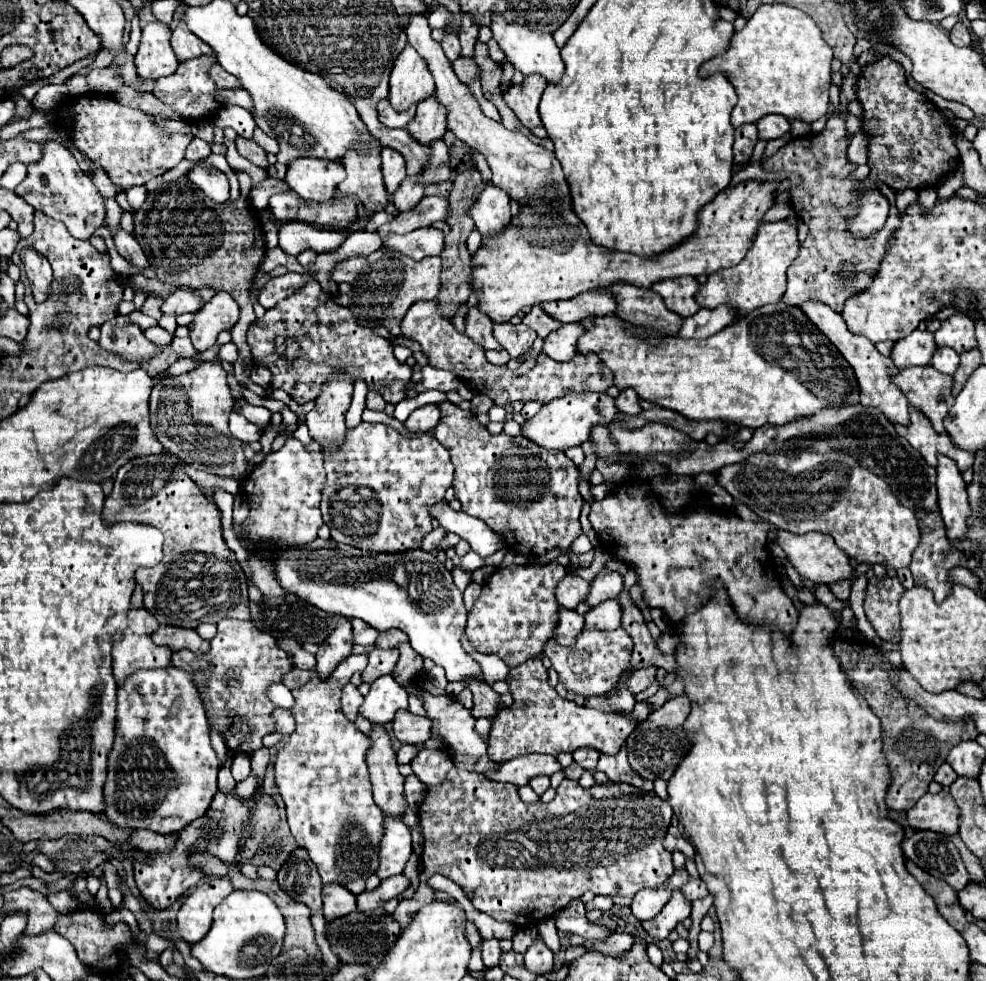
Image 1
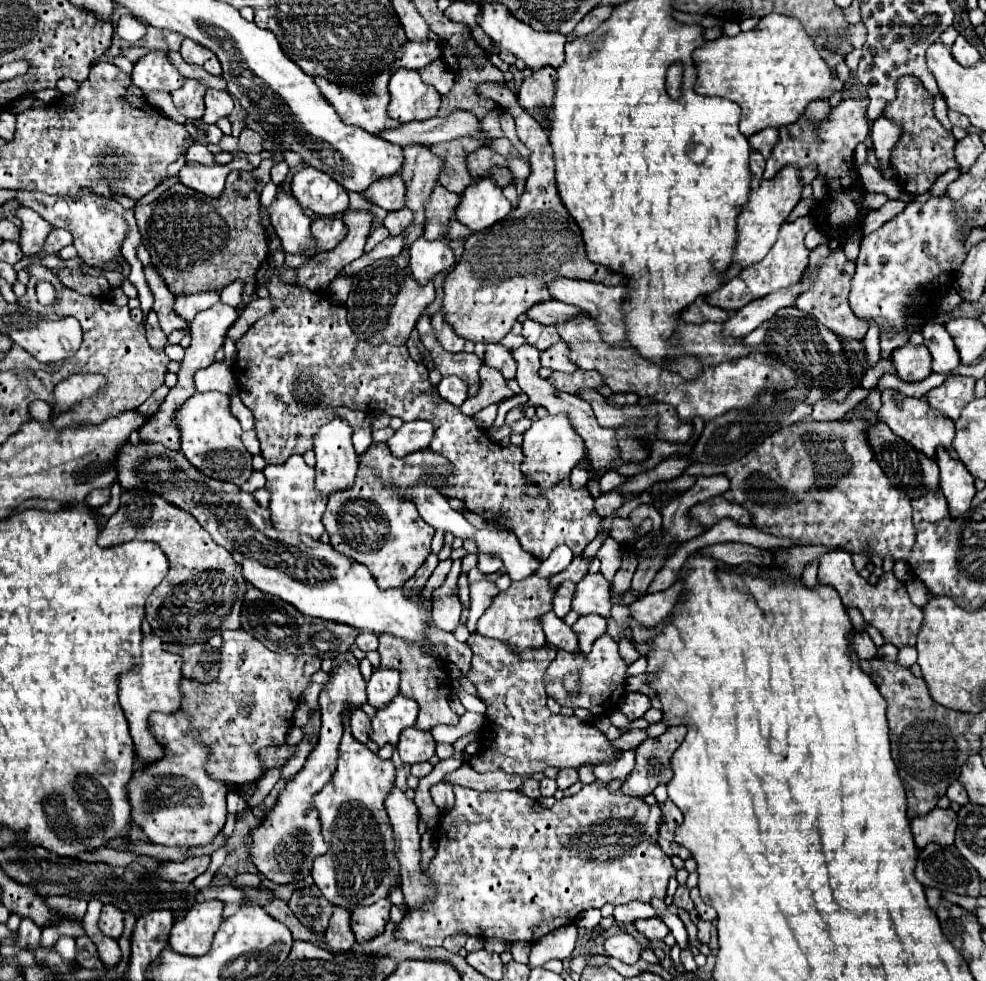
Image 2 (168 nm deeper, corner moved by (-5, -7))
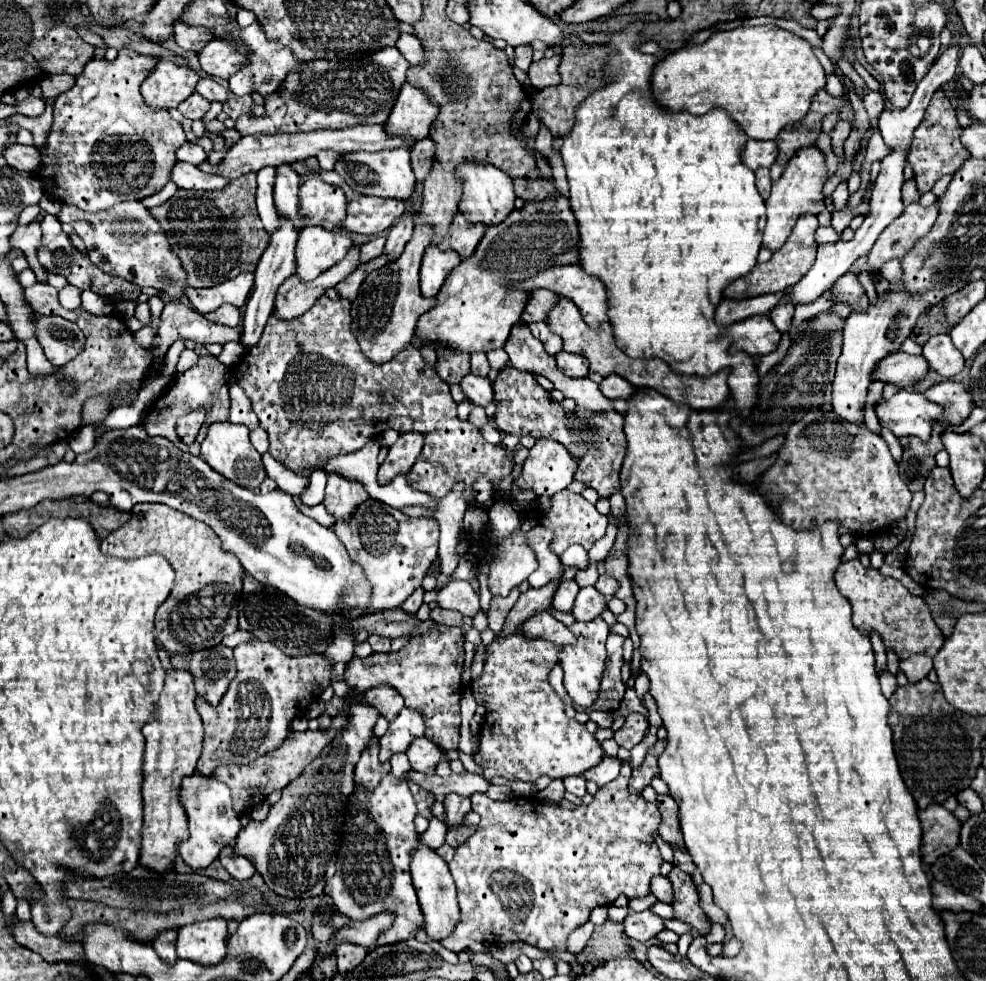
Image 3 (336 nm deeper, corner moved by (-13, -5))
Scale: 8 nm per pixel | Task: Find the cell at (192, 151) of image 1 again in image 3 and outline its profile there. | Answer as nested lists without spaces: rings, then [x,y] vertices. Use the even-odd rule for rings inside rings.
[[[186,142],[184,146],[180,146],[176,150],[176,160],[180,162],[188,162],[188,164],[200,164],[206,160],[206,152],[202,150],[202,146],[194,144],[194,142]]]

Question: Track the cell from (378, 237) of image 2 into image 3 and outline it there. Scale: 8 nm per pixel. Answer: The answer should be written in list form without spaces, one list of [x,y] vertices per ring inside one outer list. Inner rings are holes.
[[[376,236],[376,238],[372,238],[370,242],[362,244],[362,246],[360,246],[360,260],[362,260],[362,262],[368,262],[368,260],[380,256],[382,250],[384,250],[384,242],[386,242],[384,236]]]

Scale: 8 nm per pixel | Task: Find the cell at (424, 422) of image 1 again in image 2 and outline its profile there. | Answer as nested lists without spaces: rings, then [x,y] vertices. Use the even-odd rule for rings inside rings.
[[[416,420],[406,422],[400,430],[396,430],[394,436],[388,440],[388,446],[394,456],[404,456],[430,446],[432,438],[434,438],[434,426],[430,422]]]

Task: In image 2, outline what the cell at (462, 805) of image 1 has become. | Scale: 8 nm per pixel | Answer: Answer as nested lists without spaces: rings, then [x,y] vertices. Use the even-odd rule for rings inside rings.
[[[592,782],[592,784],[584,784],[582,790],[574,796],[566,796],[562,800],[558,800],[552,808],[544,808],[538,804],[538,800],[528,798],[524,792],[520,790],[506,790],[506,792],[476,792],[472,788],[466,786],[454,786],[454,794],[456,794],[456,804],[452,806],[452,810],[440,814],[440,824],[438,824],[438,850],[436,856],[432,858],[430,866],[428,866],[428,880],[430,884],[436,888],[436,896],[428,902],[424,902],[420,908],[412,908],[406,912],[404,920],[396,926],[394,930],[394,940],[406,940],[406,942],[418,942],[422,946],[442,946],[442,940],[454,932],[468,932],[472,936],[480,936],[480,938],[502,938],[506,942],[516,942],[516,940],[526,940],[526,942],[536,942],[542,936],[546,936],[548,932],[566,926],[570,922],[576,920],[576,916],[580,916],[582,912],[590,910],[590,908],[602,908],[604,904],[628,904],[632,900],[638,902],[650,902],[652,898],[666,898],[666,888],[668,888],[668,880],[672,876],[676,876],[676,868],[672,866],[672,860],[660,850],[656,838],[660,834],[660,822],[662,822],[662,810],[658,804],[648,806],[644,800],[640,798],[628,798],[622,792],[614,792],[610,794],[606,790],[606,786],[602,782]]]

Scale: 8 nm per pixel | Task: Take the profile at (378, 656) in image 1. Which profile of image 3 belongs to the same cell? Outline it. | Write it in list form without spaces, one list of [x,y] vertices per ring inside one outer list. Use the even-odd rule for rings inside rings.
[[[376,686],[368,690],[364,694],[364,700],[368,700],[368,704],[372,704],[372,708],[376,708],[388,722],[392,722],[404,708],[404,698],[390,686]]]

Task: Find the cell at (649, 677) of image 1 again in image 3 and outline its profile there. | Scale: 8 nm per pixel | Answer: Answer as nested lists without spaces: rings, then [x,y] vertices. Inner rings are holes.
[[[632,712],[626,718],[624,726],[614,734],[614,740],[616,740],[618,746],[624,746],[626,750],[632,750],[644,738],[646,730],[648,730],[648,720],[644,718],[644,714]]]

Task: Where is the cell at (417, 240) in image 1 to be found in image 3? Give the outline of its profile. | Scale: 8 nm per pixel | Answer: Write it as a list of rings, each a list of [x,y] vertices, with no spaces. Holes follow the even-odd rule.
[[[428,248],[420,268],[420,292],[426,298],[432,298],[440,292],[446,276],[460,264],[460,256],[456,252],[442,252],[438,248]]]

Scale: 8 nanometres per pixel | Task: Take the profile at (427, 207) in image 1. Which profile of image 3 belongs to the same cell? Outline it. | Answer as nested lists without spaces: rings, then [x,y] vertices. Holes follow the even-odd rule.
[[[382,254],[382,256],[378,256],[376,260],[370,260],[370,262],[366,262],[366,264],[360,264],[350,276],[346,276],[340,284],[336,284],[336,292],[338,292],[338,296],[340,298],[346,298],[346,300],[354,300],[356,298],[356,292],[358,292],[358,288],[360,288],[360,284],[364,282],[364,278],[372,272],[372,270],[376,270],[376,268],[382,268],[386,264],[386,256]]]

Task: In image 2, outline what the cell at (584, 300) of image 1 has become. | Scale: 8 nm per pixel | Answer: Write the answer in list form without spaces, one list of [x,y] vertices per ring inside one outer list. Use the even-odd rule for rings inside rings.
[[[548,300],[548,302],[542,302],[538,306],[532,306],[526,316],[530,320],[536,320],[540,324],[560,324],[560,322],[566,322],[568,318],[574,318],[574,316],[586,316],[580,308],[572,306],[572,304],[564,304],[560,300]]]

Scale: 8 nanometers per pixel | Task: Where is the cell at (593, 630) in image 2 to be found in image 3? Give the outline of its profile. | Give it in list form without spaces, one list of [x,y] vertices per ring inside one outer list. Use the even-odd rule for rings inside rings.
[[[598,616],[592,622],[574,622],[570,626],[570,632],[576,636],[576,644],[560,648],[558,664],[564,670],[564,686],[566,686],[568,696],[574,700],[574,704],[590,708],[594,700],[598,698],[598,690],[600,690],[602,674],[604,674],[604,662],[606,662],[604,642],[610,634],[610,626]]]

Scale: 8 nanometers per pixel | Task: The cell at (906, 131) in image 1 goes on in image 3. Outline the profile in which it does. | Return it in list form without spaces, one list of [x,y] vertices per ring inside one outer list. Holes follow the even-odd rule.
[[[944,90],[934,92],[926,108],[924,120],[914,132],[910,156],[908,156],[908,162],[914,168],[914,180],[918,188],[932,188],[938,178],[942,178],[944,174],[954,174],[970,158],[970,152],[960,142],[960,134],[962,134],[962,128],[956,120],[956,110],[952,102],[946,98]]]

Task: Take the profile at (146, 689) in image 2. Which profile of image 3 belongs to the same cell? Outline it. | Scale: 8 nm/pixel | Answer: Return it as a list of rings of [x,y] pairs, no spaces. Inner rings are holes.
[[[186,670],[166,672],[164,690],[156,710],[156,720],[142,728],[145,738],[144,764],[142,764],[142,844],[140,866],[154,872],[170,872],[178,856],[180,840],[188,840],[188,818],[180,804],[180,780],[196,772],[196,762],[202,750],[202,720],[194,708],[196,692],[192,674]]]

